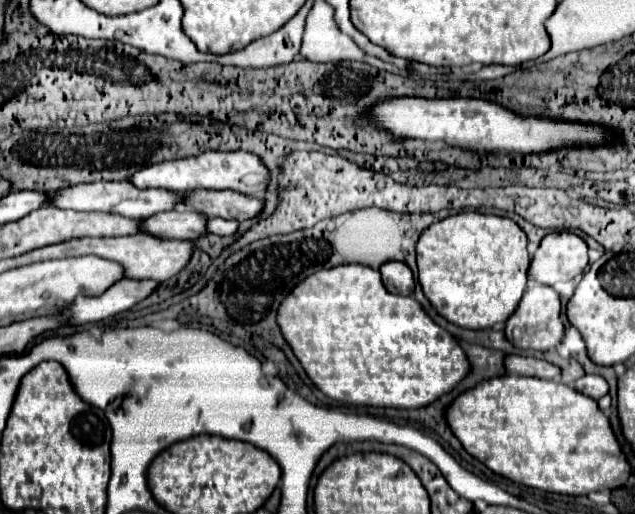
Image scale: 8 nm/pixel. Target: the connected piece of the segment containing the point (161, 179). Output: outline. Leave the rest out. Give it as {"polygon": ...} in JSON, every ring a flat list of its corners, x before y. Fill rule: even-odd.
{"polygon":[[235,150,235,152,203,152,199,156,189,156,183,160,161,162,151,168,143,168,135,172,129,182,137,188,165,188,169,192,195,192,195,190,235,190,245,196,263,198,269,186,269,170,265,162,251,152],[257,190,261,192,257,192]]}

